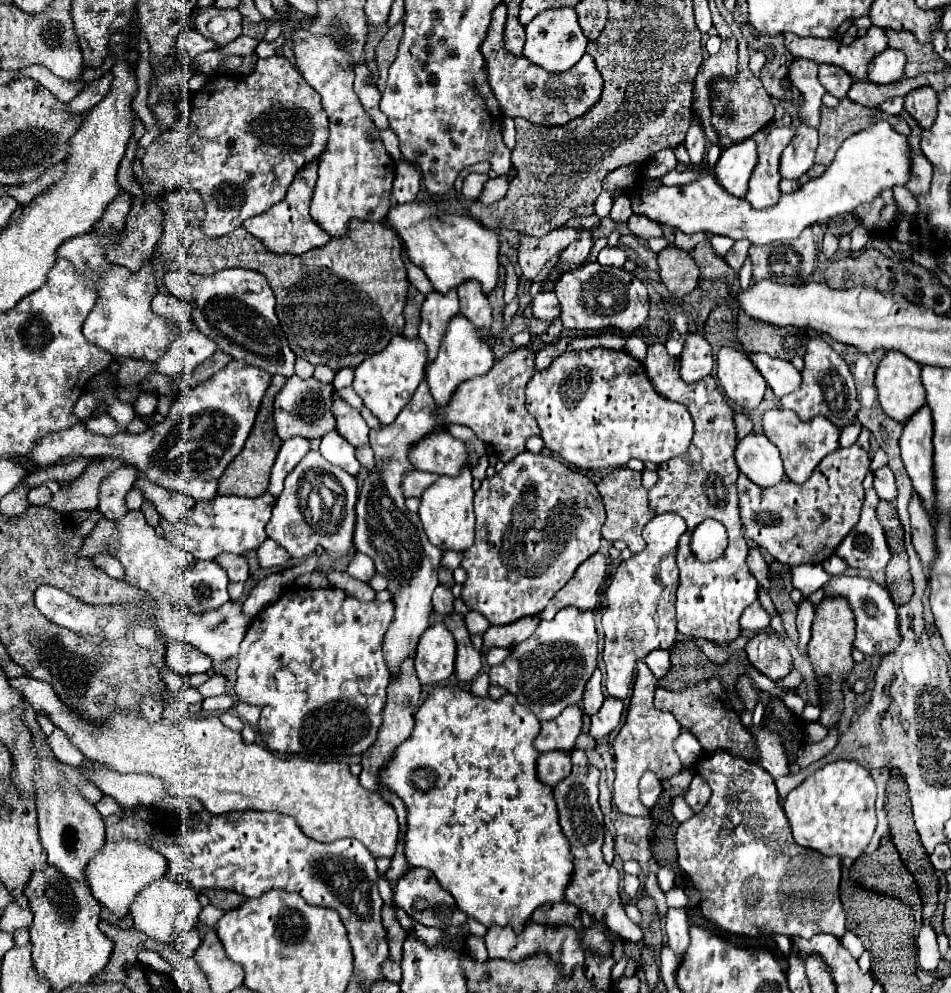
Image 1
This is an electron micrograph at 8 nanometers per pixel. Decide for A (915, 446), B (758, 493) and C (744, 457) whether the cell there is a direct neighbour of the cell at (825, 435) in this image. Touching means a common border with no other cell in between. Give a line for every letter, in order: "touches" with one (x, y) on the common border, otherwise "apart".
A: apart
B: touches (815, 468)
C: touches (777, 449)

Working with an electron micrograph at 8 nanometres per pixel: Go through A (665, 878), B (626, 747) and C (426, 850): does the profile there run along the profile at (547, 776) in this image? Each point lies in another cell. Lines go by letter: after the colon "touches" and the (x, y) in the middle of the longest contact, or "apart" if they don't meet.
A: apart
B: apart
C: touches (537, 774)

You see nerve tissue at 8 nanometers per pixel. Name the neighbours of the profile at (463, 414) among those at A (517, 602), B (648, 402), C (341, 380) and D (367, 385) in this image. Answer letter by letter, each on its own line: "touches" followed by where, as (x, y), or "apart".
A: touches (515, 456)
B: touches (527, 408)
C: apart
D: apart

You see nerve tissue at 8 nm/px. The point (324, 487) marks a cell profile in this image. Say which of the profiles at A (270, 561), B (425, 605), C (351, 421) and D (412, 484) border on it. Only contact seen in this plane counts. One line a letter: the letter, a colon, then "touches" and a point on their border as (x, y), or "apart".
A: touches (281, 547)
B: touches (355, 520)
C: apart
D: apart

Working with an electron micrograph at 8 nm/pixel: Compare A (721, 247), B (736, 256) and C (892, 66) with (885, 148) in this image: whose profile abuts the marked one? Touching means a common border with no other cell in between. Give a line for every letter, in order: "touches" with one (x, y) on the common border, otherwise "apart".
A: touches (723, 235)
B: touches (745, 239)
C: apart

